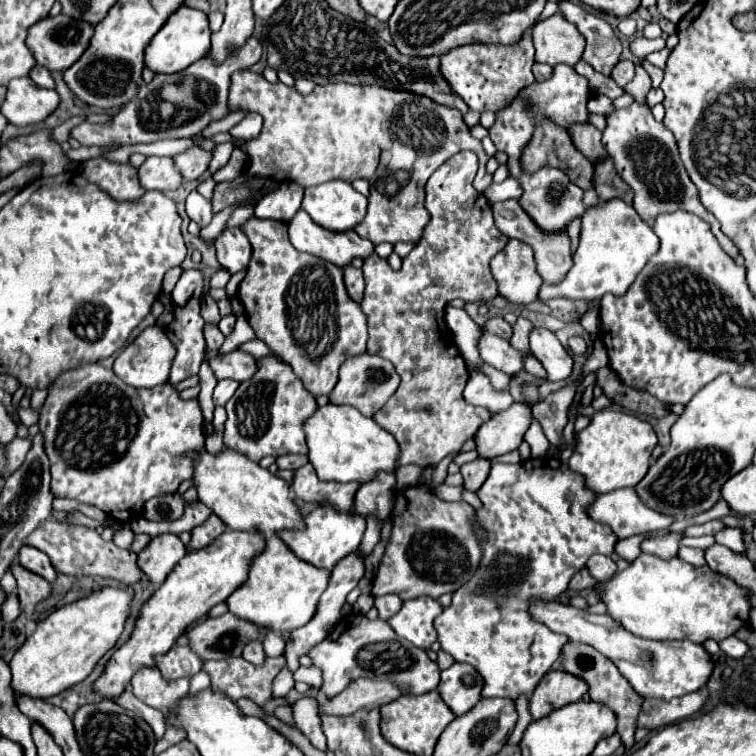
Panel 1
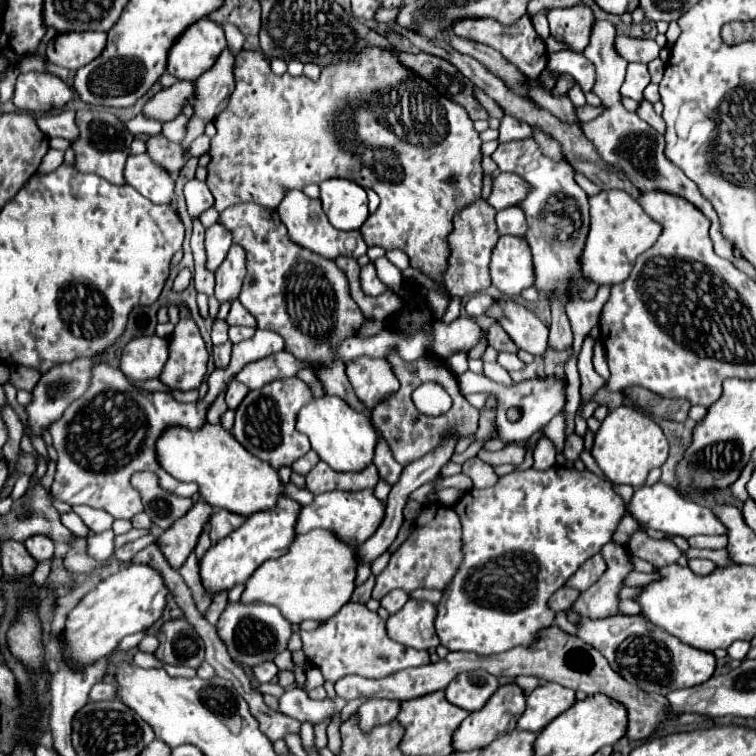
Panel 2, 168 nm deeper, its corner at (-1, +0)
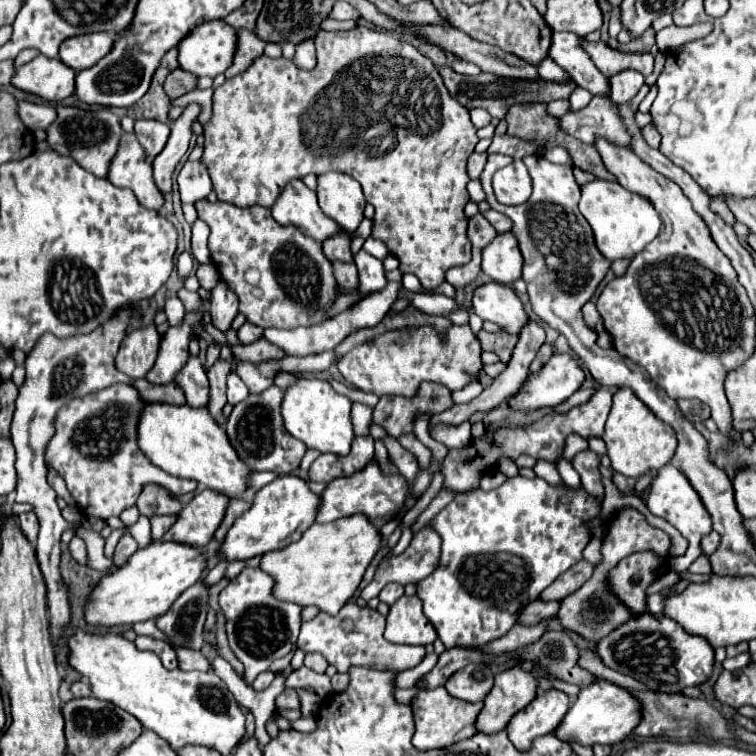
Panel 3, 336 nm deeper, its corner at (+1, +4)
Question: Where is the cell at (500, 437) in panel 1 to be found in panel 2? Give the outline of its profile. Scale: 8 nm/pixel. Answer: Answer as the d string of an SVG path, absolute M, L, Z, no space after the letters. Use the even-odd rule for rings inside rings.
M466 371L458 377L458 383L460 383L460 391L464 395L470 395L472 391L492 391L492 395L498 399L498 409L496 409L496 425L498 425L498 437L504 441L504 443L520 443L524 439L528 439L532 433L536 433L538 429L546 427L548 421L558 415L564 405L566 405L566 381L560 379L560 377L536 377L536 379L528 379L528 381L520 381L520 383L514 383L510 387L506 385L500 385L500 383L494 383L490 381L488 377L484 375L476 375L472 371ZM510 407L516 407L520 409L522 417L518 421L510 421L506 417L508 409Z

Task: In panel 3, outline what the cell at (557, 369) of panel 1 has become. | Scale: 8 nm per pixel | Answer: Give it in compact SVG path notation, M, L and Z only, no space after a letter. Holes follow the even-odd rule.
M488 283L474 291L472 307L476 305L476 315L484 321L496 323L508 335L520 335L524 325L528 325L530 315L524 311L522 301L512 291L510 285Z

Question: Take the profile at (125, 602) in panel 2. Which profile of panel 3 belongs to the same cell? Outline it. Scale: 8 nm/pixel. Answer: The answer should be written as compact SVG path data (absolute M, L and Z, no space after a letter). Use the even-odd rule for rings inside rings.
M150 543L138 549L122 567L114 573L106 573L94 591L88 595L84 607L84 619L90 627L110 629L114 625L134 625L138 621L158 619L172 603L194 585L204 569L206 561L200 549L192 549L180 543Z

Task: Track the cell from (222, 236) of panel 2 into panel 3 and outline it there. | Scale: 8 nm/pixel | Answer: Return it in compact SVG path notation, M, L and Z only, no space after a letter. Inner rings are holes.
M196 221L192 225L192 255L200 263L212 263L210 249L208 249L208 235L210 235L210 229L204 221Z

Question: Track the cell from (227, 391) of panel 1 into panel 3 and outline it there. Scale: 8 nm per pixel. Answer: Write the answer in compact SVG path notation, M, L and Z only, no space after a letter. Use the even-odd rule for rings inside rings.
M234 371L228 375L228 391L226 391L226 395L228 395L230 405L238 405L240 401L244 401L248 397L248 387L244 385L244 381Z

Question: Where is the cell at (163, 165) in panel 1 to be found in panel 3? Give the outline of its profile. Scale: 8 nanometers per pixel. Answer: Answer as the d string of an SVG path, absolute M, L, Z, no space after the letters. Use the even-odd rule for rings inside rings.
M124 133L120 149L112 159L108 181L116 187L132 189L138 201L148 209L160 209L164 205L164 193L154 181L154 169L136 135Z

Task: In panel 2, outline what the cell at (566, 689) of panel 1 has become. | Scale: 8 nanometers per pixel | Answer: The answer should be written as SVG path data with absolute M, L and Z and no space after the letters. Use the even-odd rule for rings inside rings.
M546 683L536 687L526 699L526 711L518 719L518 729L540 733L552 719L570 709L576 701L576 693L558 683Z

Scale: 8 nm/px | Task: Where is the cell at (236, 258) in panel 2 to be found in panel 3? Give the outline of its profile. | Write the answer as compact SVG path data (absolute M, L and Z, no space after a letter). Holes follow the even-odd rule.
M220 279L212 289L210 313L212 313L212 323L220 331L230 329L230 323L238 313L238 295L230 289L230 285L224 279Z

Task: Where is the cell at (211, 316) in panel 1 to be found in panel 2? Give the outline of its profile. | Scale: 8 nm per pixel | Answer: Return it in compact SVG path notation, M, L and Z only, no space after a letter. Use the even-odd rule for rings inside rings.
M214 321L214 329L212 329L212 343L214 345L222 345L228 341L228 325L226 321Z

